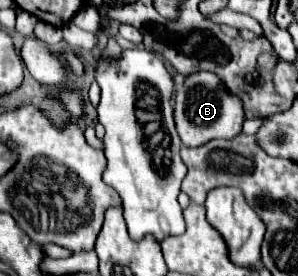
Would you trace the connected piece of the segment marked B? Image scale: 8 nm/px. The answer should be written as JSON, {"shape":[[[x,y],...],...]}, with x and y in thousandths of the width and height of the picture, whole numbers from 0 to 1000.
{"shape":[[[651,264],[584,337],[591,475],[624,533],[671,533],[711,504],[779,504],[812,475],[819,395],[812,366],[772,344],[718,264]]]}

